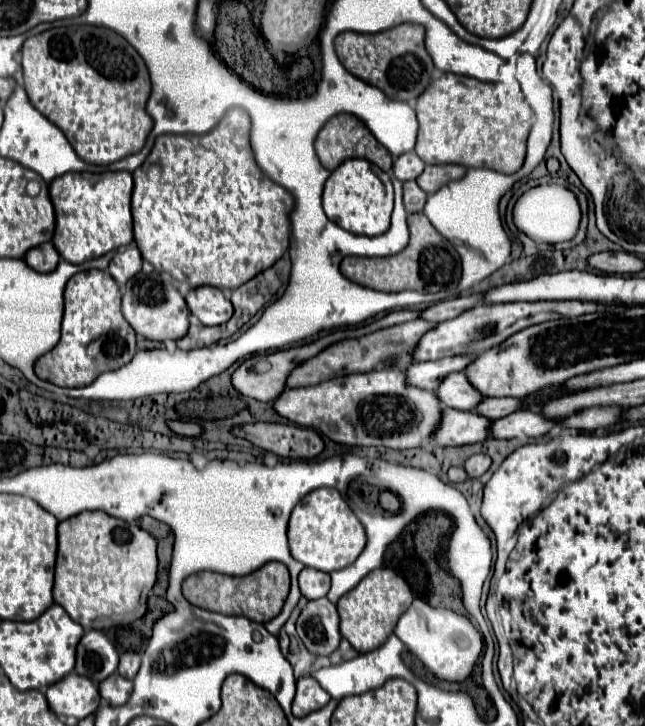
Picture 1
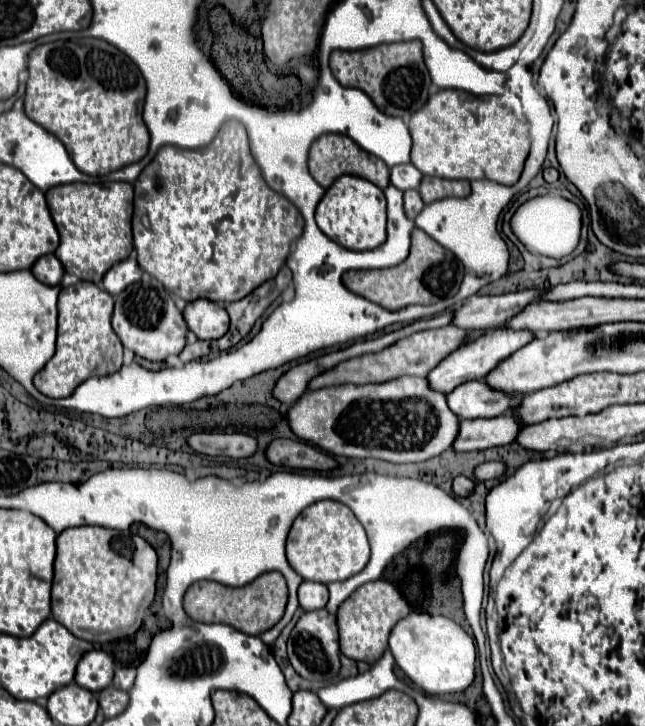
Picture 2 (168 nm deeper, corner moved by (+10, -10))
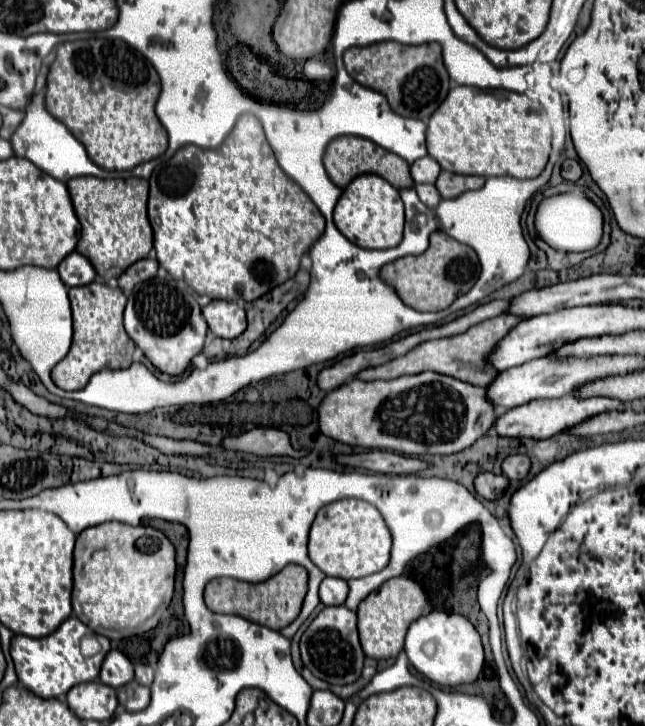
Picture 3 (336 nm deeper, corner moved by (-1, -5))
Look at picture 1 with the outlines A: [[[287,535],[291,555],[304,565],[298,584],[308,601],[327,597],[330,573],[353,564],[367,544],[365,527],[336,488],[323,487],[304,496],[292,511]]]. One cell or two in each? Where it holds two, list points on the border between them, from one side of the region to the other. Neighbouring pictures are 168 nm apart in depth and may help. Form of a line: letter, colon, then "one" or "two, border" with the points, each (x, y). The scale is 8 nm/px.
A: two, border (304, 567), (312, 567), (329, 573)

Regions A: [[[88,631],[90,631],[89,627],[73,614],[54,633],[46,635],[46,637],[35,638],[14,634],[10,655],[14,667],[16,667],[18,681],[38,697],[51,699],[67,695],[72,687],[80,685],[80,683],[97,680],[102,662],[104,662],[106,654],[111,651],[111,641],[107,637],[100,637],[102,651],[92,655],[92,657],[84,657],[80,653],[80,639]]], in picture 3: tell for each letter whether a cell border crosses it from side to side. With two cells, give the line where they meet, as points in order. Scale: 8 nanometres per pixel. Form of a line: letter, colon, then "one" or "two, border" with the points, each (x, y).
A: one

